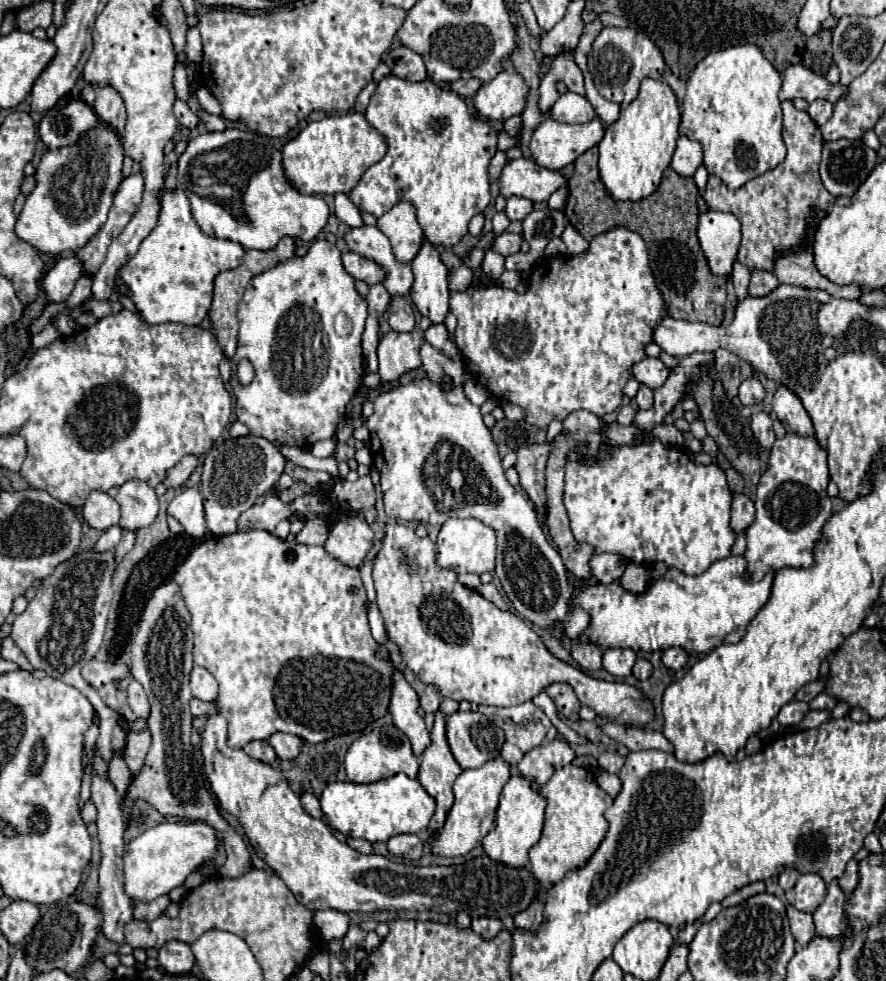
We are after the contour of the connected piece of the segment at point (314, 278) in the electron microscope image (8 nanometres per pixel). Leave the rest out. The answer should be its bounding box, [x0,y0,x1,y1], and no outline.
[231,241,367,449]

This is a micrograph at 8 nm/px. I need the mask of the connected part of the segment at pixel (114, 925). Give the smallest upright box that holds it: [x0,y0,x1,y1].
[91,753,133,943]

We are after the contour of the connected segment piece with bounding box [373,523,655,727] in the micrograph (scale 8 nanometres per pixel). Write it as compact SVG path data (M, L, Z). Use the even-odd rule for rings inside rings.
M389 523L385 527L385 539L383 539L383 547L381 551L377 553L377 561L373 565L373 581L375 581L375 591L377 591L377 607L379 607L379 613L383 617L383 623L385 623L385 631L387 631L387 637L399 647L399 653L401 653L401 661L409 667L409 671L419 679L423 681L425 685L435 685L443 697L449 697L449 699L455 699L455 701L469 701L473 705L493 705L493 707L511 707L511 705L519 705L519 703L525 703L529 699L533 699L535 695L539 695L545 687L549 687L551 683L569 683L573 689L575 689L575 695L577 699L581 701L581 705L587 705L591 707L597 715L609 719L609 721L615 721L615 723L621 723L625 727L645 727L647 723L651 723L655 719L655 709L653 709L653 701L643 693L639 691L637 687L633 685L627 685L627 683L609 683L609 681L603 681L603 679L593 679L589 675L585 675L581 669L577 667L571 667L563 661L559 661L557 657L553 657L547 647L541 643L539 635L531 631L531 627L525 625L523 619L519 619L517 615L513 615L511 611L501 611L497 609L491 601L487 601L481 593L477 593L475 589L469 589L465 585L461 585L457 581L457 575L455 571L447 571L447 569L441 569L437 571L435 567L435 543L429 539L429 537L417 537L415 531L411 527L405 527L405 525L399 525L399 523Z

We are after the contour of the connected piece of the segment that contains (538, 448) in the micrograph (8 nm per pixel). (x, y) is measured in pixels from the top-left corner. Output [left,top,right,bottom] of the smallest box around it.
[515,443,549,511]

